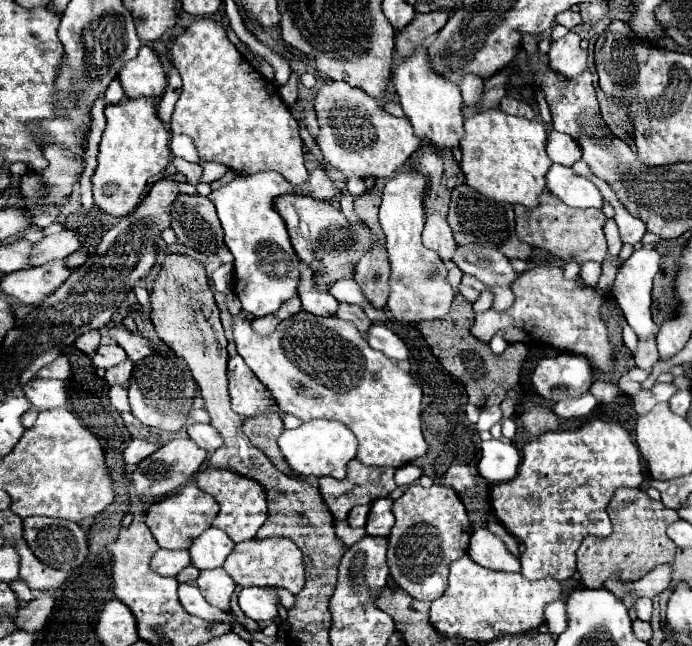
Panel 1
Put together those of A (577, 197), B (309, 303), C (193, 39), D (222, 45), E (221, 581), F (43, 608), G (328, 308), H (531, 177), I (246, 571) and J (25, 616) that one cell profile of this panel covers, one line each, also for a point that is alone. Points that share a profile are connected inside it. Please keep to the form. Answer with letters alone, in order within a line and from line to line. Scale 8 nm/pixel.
A
B G
C D
E
F J
H
I

